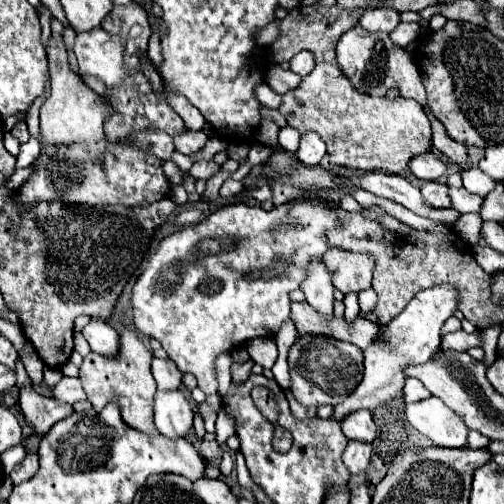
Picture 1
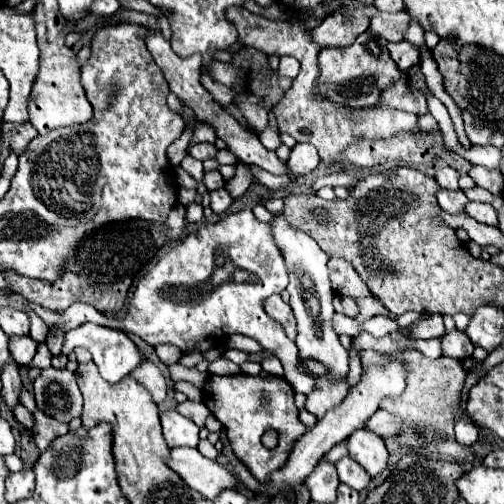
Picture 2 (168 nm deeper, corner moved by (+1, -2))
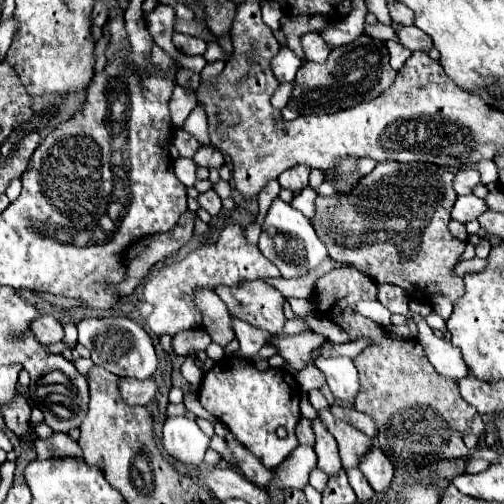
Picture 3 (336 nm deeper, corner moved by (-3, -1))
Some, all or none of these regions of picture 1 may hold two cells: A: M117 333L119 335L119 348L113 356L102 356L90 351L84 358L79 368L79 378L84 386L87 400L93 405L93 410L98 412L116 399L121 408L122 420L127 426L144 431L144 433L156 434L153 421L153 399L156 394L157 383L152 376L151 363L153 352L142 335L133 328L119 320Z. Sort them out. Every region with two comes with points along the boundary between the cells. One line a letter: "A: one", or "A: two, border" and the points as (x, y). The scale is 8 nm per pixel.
A: one

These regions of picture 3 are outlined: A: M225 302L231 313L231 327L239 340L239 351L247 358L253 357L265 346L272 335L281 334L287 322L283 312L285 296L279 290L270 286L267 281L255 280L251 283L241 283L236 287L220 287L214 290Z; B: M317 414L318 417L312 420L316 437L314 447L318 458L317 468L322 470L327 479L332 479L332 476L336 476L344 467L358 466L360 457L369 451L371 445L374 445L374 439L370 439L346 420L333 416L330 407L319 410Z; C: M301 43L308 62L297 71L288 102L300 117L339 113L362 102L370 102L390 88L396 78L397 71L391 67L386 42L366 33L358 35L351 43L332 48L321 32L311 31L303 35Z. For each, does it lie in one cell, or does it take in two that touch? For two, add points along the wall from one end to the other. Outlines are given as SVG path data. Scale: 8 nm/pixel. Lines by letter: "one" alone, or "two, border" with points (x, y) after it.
A: two, border (232, 317), (236, 316), (253, 325), (263, 327), (270, 334)
B: two, border (318, 416), (323, 426), (336, 442), (338, 456), (344, 466)
C: two, border (332, 48), (325, 61), (321, 63), (312, 60), (308, 61)

